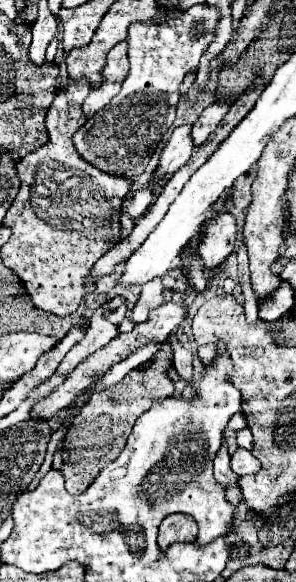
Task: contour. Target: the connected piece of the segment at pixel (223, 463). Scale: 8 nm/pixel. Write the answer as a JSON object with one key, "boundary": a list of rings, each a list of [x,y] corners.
{"boundary":[[[223,444],[221,450],[215,456],[215,478],[217,480],[239,480],[235,476],[235,472],[231,470],[231,466],[227,464],[227,446]]]}

